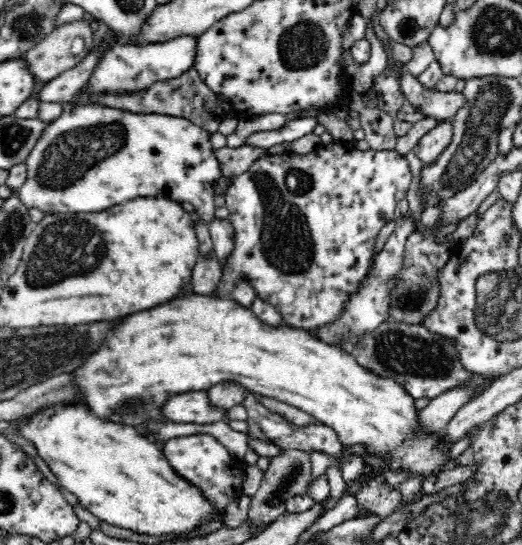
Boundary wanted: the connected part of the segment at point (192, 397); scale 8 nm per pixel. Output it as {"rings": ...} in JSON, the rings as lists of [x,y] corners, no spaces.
{"rings":[[[206,391],[173,394],[161,407],[161,415],[170,422],[214,423],[226,418],[226,410],[211,404]]]}

